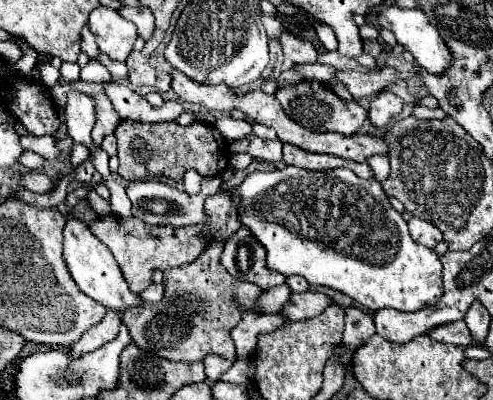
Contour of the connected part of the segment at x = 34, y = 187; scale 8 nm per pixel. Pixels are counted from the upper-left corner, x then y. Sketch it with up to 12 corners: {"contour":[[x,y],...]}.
{"contour":[[46,173],[20,175],[18,185],[34,193],[52,193],[54,179]]}

